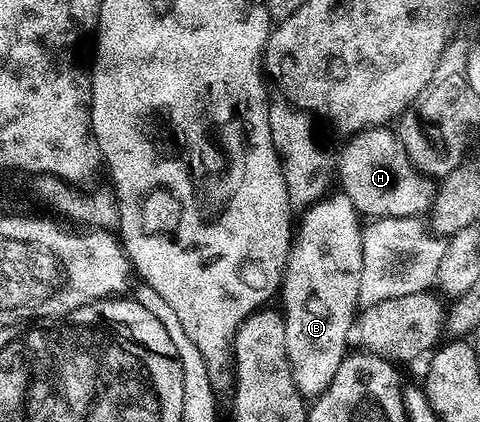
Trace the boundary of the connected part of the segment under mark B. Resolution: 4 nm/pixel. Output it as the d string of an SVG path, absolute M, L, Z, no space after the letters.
M343 194L325 196L301 216L284 267L282 315L292 377L301 396L315 398L328 389L350 348L348 331L360 304L362 217Z

